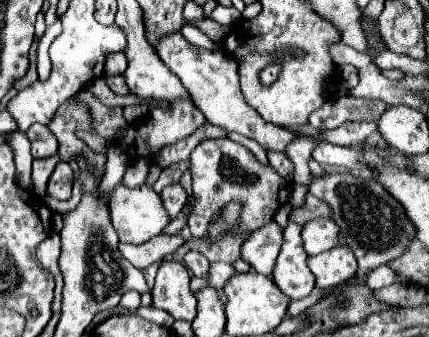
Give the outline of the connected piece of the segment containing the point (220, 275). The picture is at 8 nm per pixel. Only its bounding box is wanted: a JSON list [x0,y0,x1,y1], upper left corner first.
[207,262,235,300]

